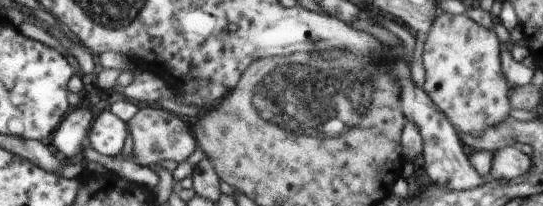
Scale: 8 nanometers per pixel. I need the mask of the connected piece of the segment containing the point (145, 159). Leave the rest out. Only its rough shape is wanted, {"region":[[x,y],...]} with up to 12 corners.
{"region":[[158,106],[128,122],[142,168],[188,160],[198,147],[189,123]]}

